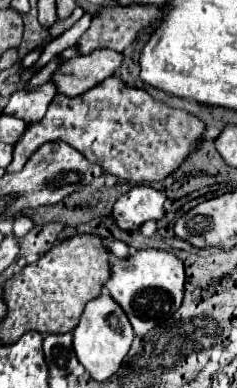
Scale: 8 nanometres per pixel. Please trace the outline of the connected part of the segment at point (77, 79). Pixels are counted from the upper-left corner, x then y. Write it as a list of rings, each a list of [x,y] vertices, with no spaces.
[[[97,49],[95,53],[67,59],[53,73],[51,79],[55,81],[59,93],[75,97],[103,83],[121,67],[121,63],[123,63],[123,53],[115,53],[111,49]]]

